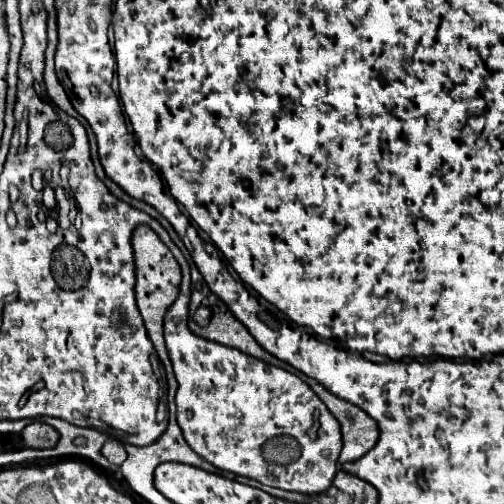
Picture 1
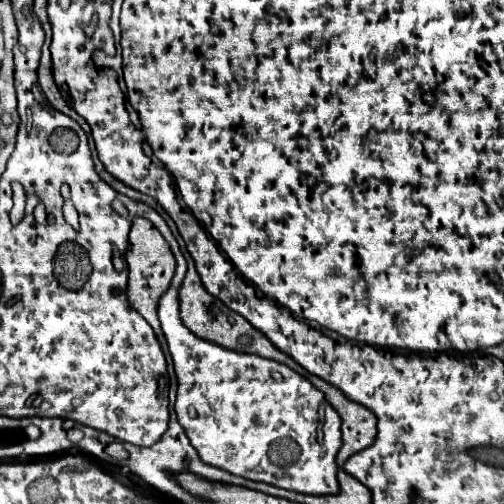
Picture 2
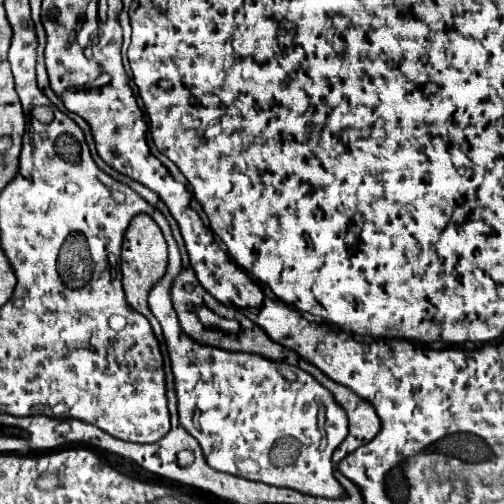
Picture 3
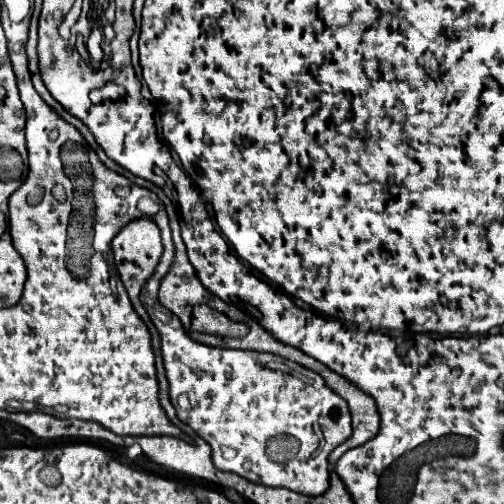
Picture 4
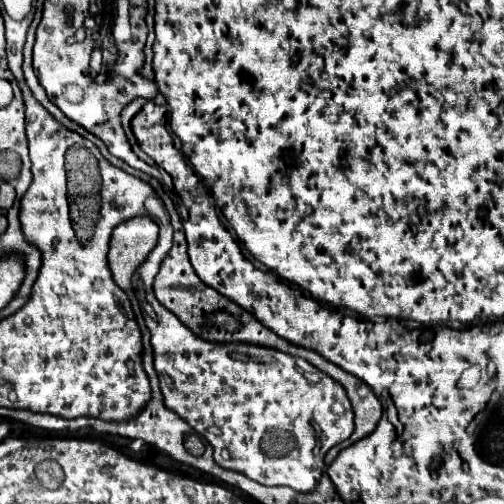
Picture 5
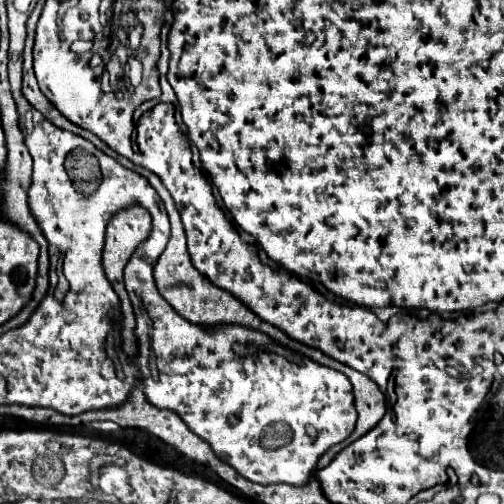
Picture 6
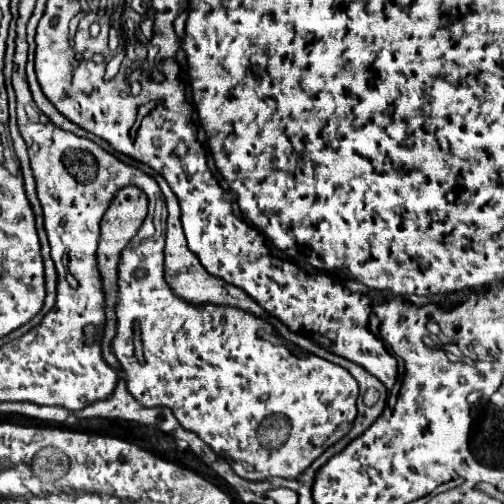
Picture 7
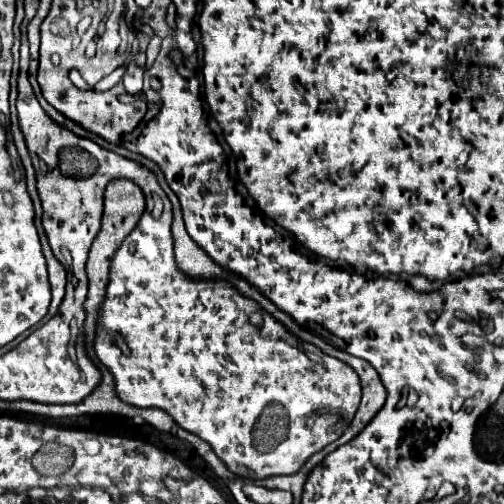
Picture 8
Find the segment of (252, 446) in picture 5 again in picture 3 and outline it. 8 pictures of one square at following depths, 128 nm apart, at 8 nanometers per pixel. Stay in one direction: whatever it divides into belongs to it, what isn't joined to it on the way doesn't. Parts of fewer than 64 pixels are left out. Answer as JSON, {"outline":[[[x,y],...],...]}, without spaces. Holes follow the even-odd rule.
{"outline":[[[156,218],[156,222],[160,224],[168,242],[168,266],[164,274],[166,282],[158,282],[150,290],[148,306],[160,322],[168,346],[180,424],[200,442],[206,462],[220,472],[270,486],[292,488],[308,496],[344,496],[332,468],[332,452],[348,436],[348,416],[346,412],[342,414],[344,408],[334,400],[330,390],[326,390],[316,378],[298,366],[272,362],[258,354],[212,348],[184,336],[168,296],[168,282],[178,276],[182,260],[168,222],[164,218]],[[320,400],[326,414],[324,441],[320,441],[322,436],[318,430]]]}

